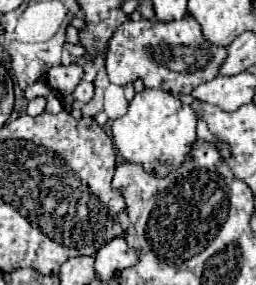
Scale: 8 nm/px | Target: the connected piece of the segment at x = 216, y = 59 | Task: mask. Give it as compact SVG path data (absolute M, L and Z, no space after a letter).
M184 16L182 20L174 22L128 20L114 32L110 40L106 72L110 82L118 86L132 84L140 78L146 88L190 94L198 84L216 78L218 64L222 64L224 58L226 48L206 44L206 40L202 40L202 30L192 16Z

